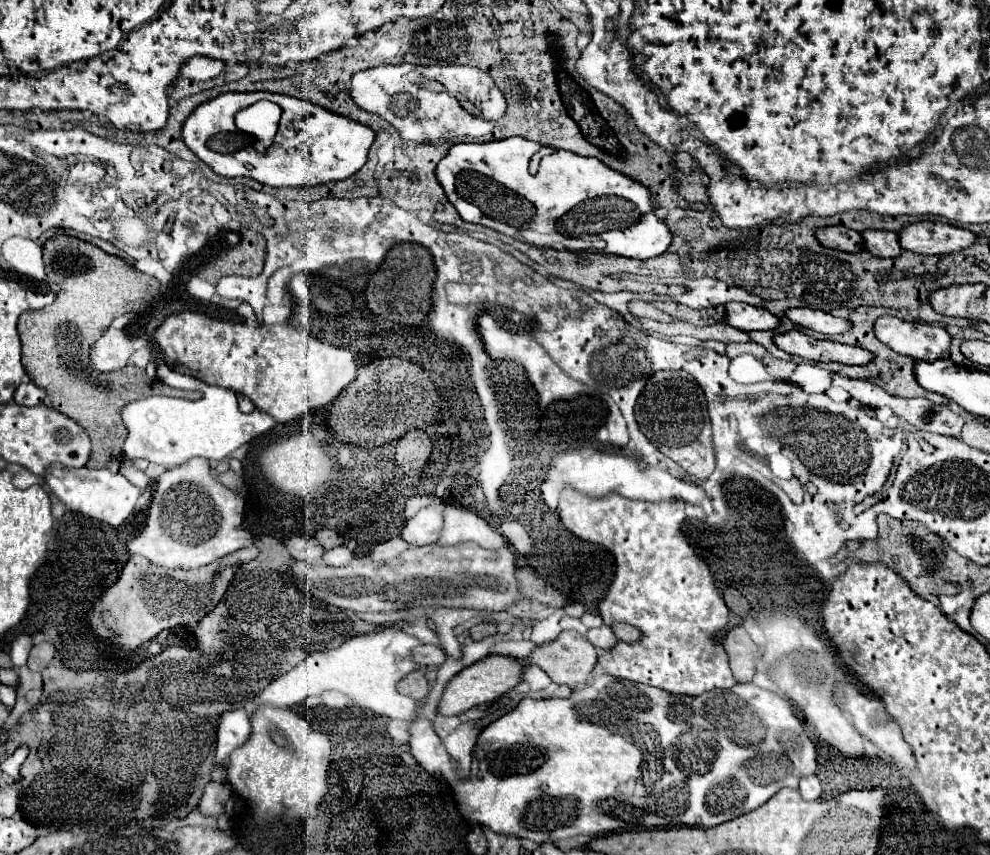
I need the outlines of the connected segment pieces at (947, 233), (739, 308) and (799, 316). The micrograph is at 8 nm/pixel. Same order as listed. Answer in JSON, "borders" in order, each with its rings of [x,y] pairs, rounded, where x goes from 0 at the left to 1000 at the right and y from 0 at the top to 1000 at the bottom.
{"borders":[[[[923,258],[907,273],[909,289],[929,298],[964,296],[976,291],[984,280],[982,270],[952,258]]],[[[733,354],[731,378],[747,387],[778,387],[786,380],[786,371],[770,359],[760,359],[754,354]]],[[[806,359],[806,361],[794,361],[794,371],[818,387],[834,389],[834,392],[844,392],[844,389],[855,389],[859,385],[859,378],[855,373],[840,371],[838,366],[824,364],[818,359]]]]}

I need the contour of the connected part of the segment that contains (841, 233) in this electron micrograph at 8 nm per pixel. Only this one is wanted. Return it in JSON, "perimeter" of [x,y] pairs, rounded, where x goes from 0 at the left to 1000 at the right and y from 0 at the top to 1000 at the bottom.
{"perimeter":[[[828,265],[824,268],[824,280],[838,291],[848,291],[857,296],[865,296],[873,291],[871,275],[865,270],[859,270],[857,265]]]}

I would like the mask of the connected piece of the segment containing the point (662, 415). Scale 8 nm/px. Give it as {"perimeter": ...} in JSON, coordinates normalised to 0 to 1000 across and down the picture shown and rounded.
{"perimeter":[[[665,434],[655,453],[659,453],[659,448],[665,464],[653,462],[651,469],[642,471],[642,492],[646,504],[665,527],[683,539],[695,556],[707,563],[715,560],[723,546],[723,535],[709,453],[693,434]]]}

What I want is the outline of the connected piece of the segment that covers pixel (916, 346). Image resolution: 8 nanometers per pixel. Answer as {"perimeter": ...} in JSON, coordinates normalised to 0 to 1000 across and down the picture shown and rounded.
{"perimeter":[[[899,368],[885,373],[883,392],[907,415],[931,422],[949,420],[960,406],[960,392],[956,385],[937,378],[919,378]]]}

